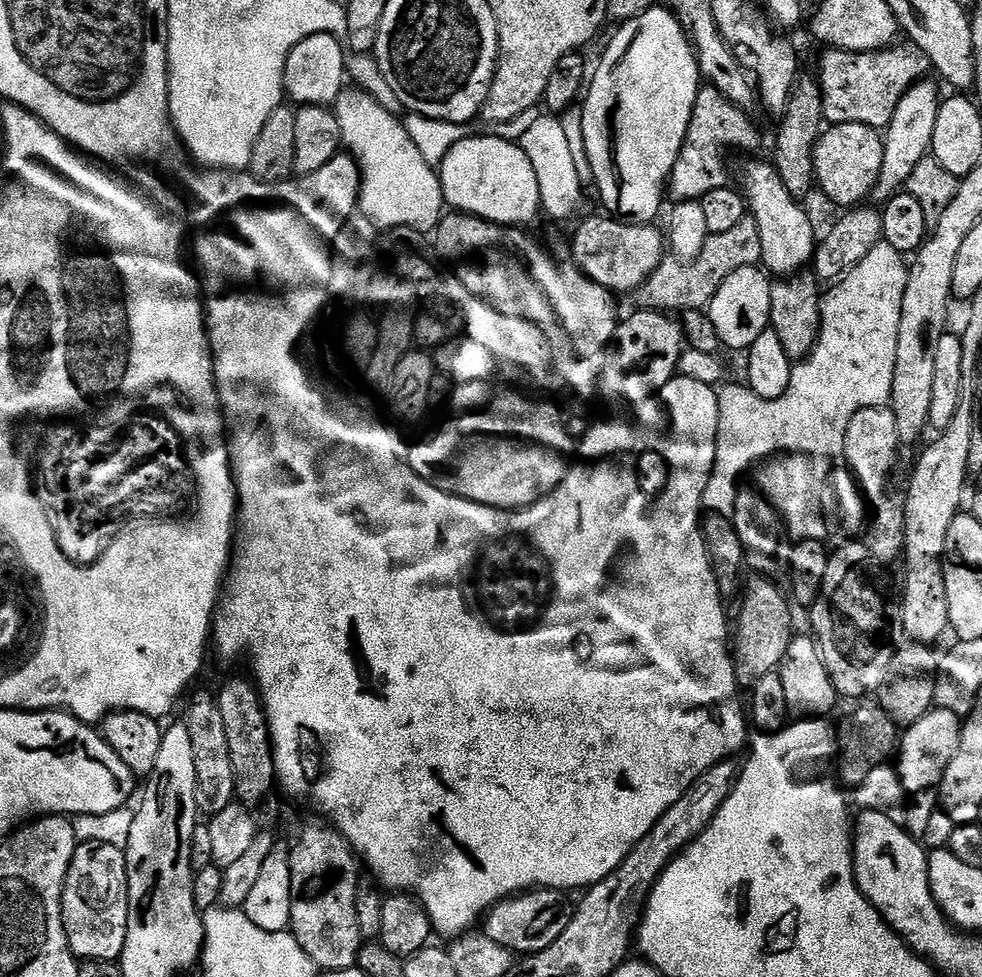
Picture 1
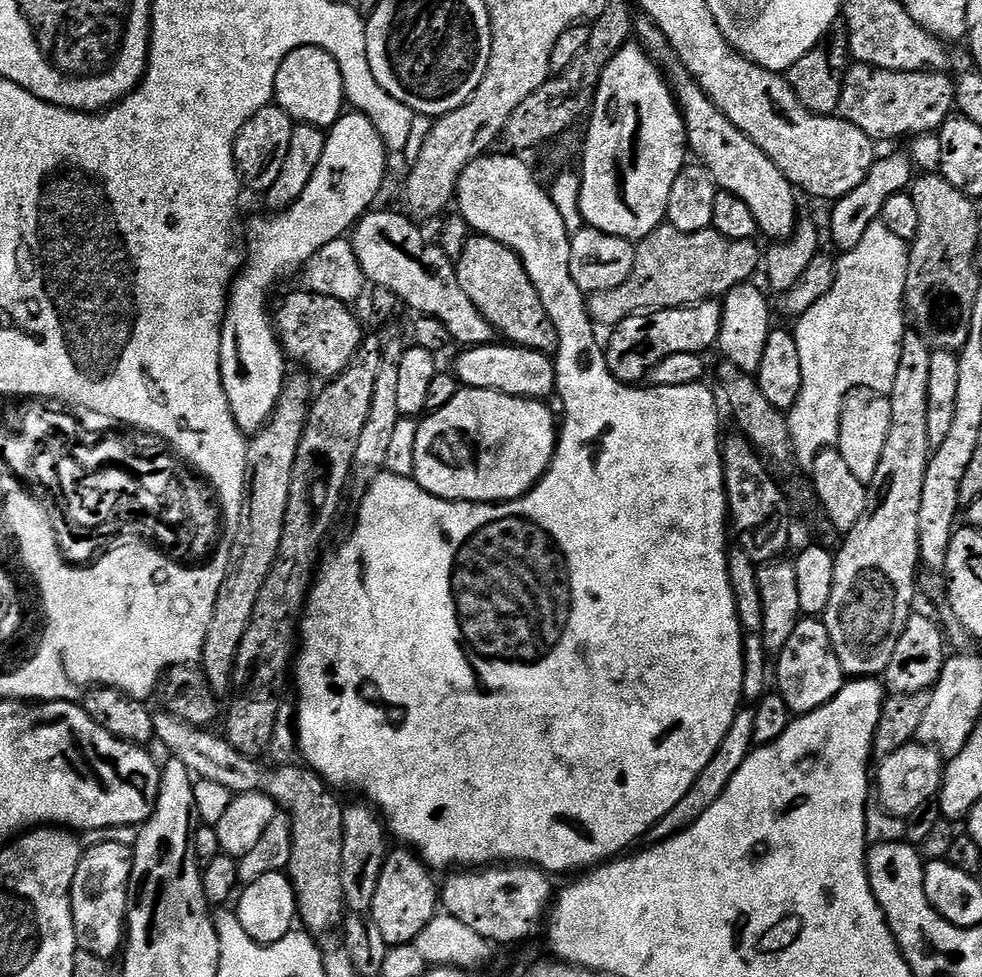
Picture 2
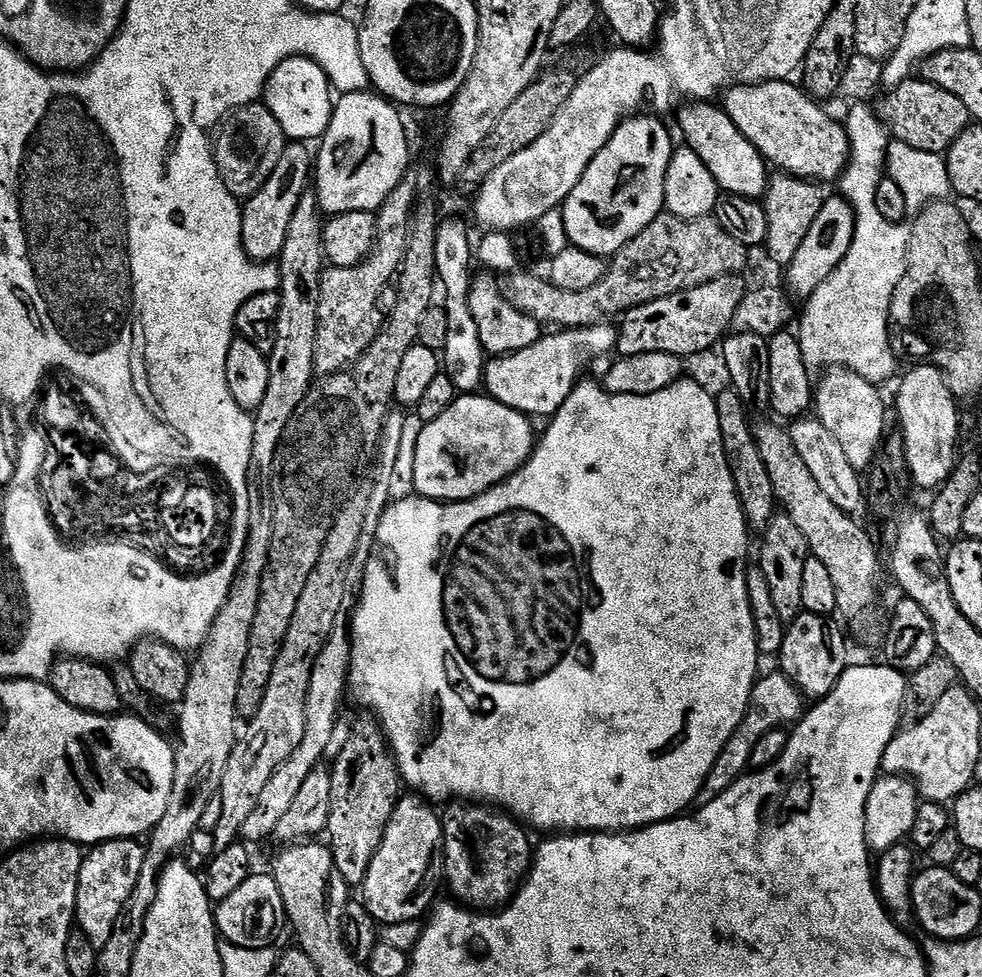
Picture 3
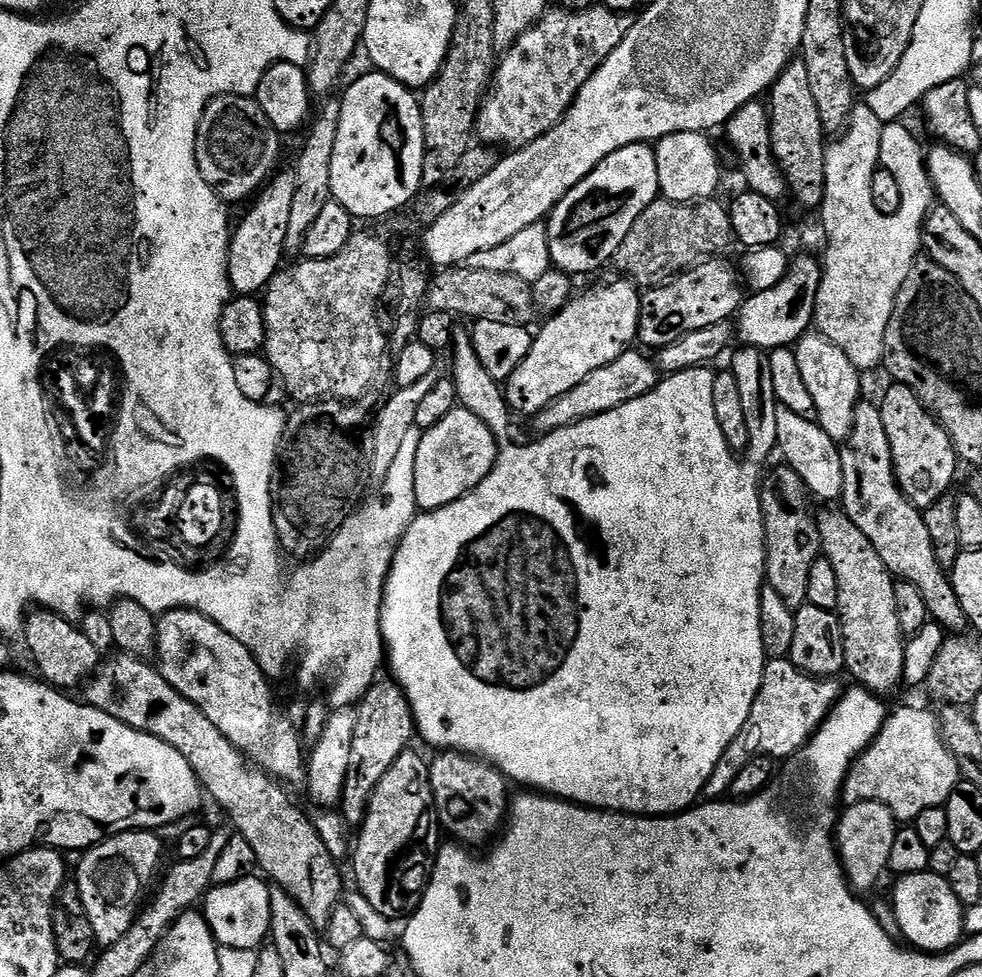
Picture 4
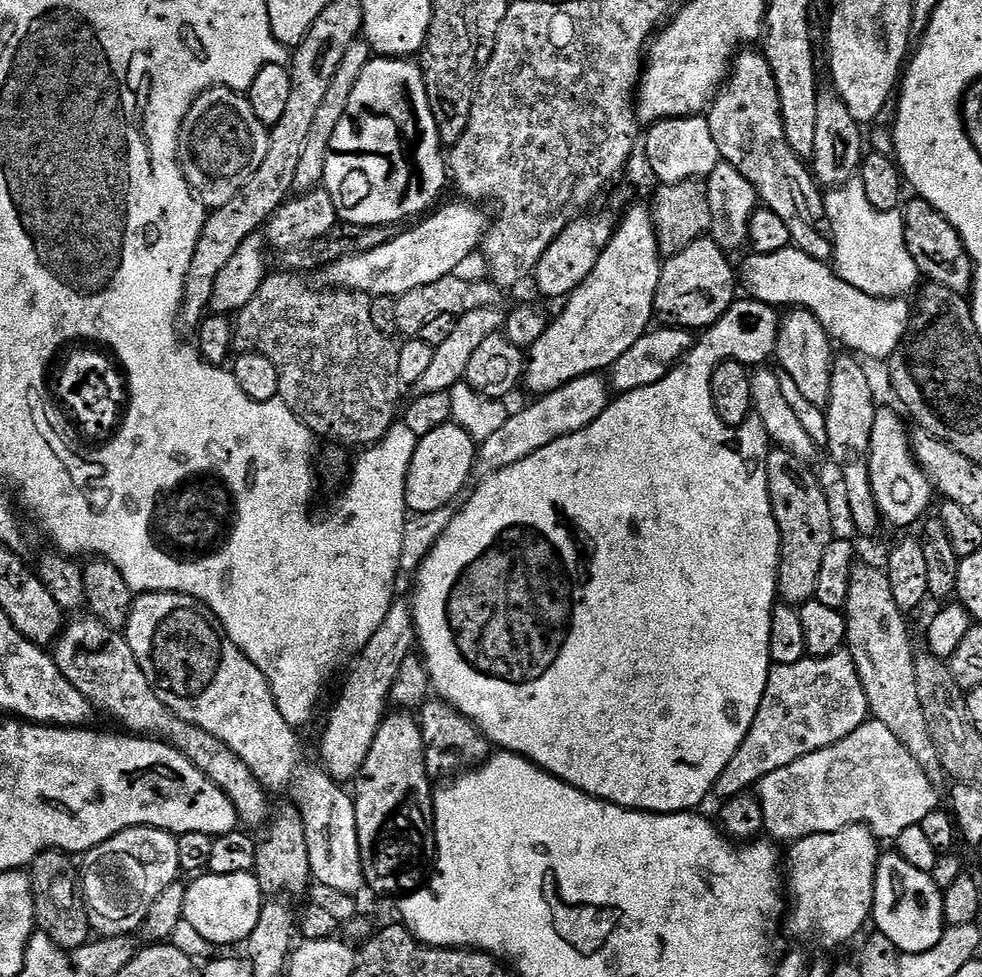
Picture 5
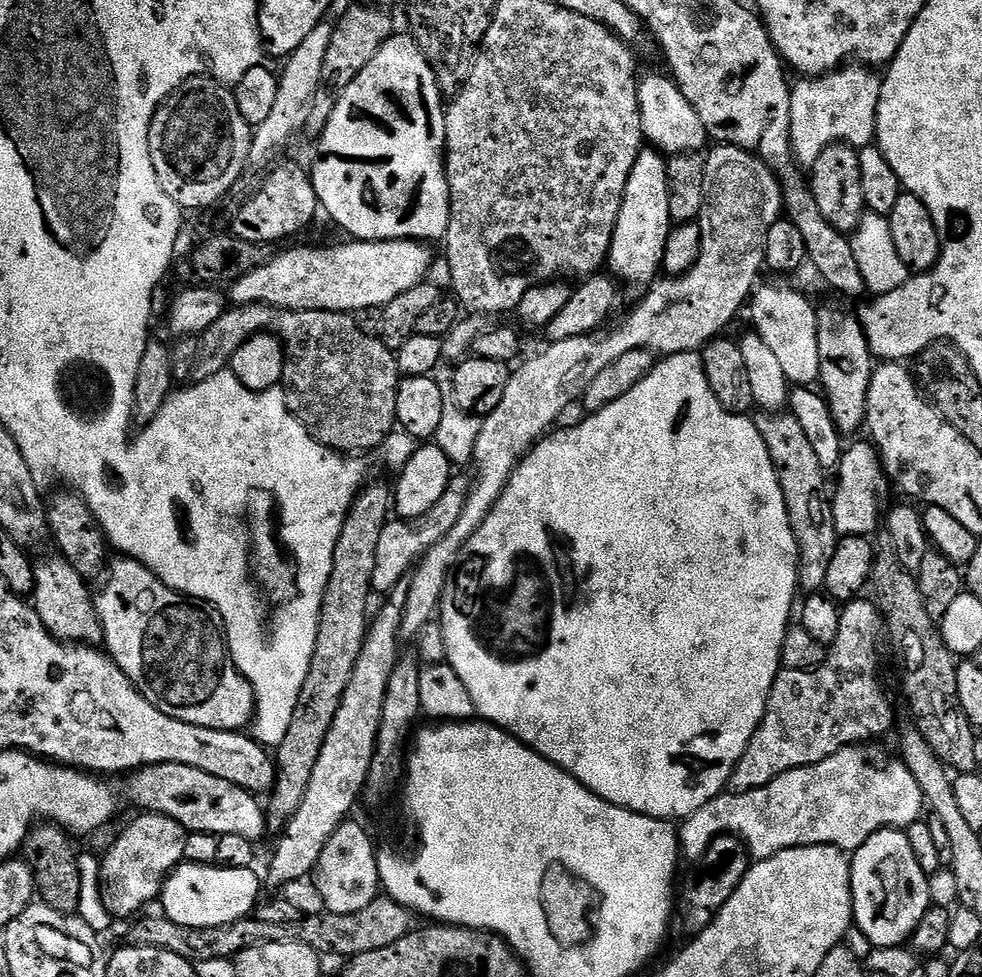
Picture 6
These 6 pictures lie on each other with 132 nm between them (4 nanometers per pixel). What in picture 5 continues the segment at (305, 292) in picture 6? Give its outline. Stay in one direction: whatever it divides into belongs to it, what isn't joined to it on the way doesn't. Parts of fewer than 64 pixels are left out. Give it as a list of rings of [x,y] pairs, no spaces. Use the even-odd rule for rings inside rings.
[[[471,202],[459,203],[433,211],[424,218],[429,220],[421,219],[416,222],[421,224],[413,223],[409,232],[401,236],[400,233],[393,235],[390,242],[378,246],[376,250],[357,256],[342,256],[333,261],[326,268],[327,283],[340,290],[367,292],[371,297],[399,298],[418,286],[426,286],[426,282],[438,282],[438,278],[453,275],[455,267],[481,247],[490,223],[489,217],[484,217],[477,205]]]

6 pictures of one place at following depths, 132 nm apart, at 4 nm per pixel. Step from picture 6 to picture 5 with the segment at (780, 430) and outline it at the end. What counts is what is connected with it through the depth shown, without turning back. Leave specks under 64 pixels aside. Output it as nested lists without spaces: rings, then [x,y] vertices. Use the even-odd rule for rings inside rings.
[[[776,446],[768,453],[766,478],[770,490],[772,513],[780,531],[780,573],[776,583],[779,599],[785,604],[808,604],[816,598],[818,574],[822,570],[822,554],[834,539],[832,508],[828,496],[812,477],[809,465]]]

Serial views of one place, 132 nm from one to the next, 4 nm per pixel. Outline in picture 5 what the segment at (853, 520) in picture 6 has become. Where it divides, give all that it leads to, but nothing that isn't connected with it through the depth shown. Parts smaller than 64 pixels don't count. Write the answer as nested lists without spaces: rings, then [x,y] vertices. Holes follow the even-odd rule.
[[[877,407],[874,430],[870,434],[868,461],[876,509],[880,511],[881,517],[887,523],[889,520],[896,528],[908,528],[911,524],[919,525],[929,515],[928,507],[932,504],[934,489],[932,479],[916,460],[910,432],[904,429],[905,417],[899,411],[897,412],[892,408]]]

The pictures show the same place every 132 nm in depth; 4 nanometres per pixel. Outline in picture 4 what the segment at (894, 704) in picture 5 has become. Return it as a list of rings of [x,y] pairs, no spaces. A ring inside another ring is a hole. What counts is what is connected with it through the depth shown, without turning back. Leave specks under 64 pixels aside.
[[[819,513],[816,520],[823,559],[834,566],[838,578],[838,615],[844,639],[844,666],[857,685],[884,698],[887,692],[901,687],[904,679],[906,637],[898,626],[898,610],[894,606],[897,581],[882,562],[878,550],[843,514]]]

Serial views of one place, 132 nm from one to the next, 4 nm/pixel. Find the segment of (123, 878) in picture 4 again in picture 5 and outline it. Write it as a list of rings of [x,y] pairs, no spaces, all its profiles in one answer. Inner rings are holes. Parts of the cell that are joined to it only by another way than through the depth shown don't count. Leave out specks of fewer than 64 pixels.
[[[127,828],[102,842],[97,848],[91,848],[83,857],[84,864],[82,860],[82,883],[84,900],[88,903],[92,917],[93,933],[97,937],[126,936],[143,929],[146,914],[150,914],[150,906],[154,906],[154,898],[158,898],[158,894],[162,894],[166,886],[177,883],[181,875],[178,852],[177,837],[160,828]]]

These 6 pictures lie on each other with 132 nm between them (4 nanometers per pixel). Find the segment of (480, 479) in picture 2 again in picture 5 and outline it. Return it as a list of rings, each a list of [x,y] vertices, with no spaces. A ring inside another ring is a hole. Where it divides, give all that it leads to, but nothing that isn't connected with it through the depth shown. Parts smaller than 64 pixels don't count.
[[[455,422],[438,426],[430,434],[419,437],[412,449],[412,461],[406,478],[406,502],[409,513],[433,512],[447,508],[452,499],[469,487],[468,479],[473,479],[478,455],[478,444],[470,433]],[[468,484],[468,485],[467,485]]]

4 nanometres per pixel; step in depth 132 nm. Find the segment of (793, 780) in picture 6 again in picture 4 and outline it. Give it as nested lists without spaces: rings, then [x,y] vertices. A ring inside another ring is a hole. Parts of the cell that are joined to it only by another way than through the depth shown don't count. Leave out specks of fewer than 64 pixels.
[[[900,708],[889,715],[876,739],[853,764],[852,771],[844,779],[842,800],[845,805],[877,800],[894,813],[897,821],[915,822],[922,810],[947,805],[950,794],[961,780],[958,762],[944,744],[937,713],[923,712],[920,708]]]

